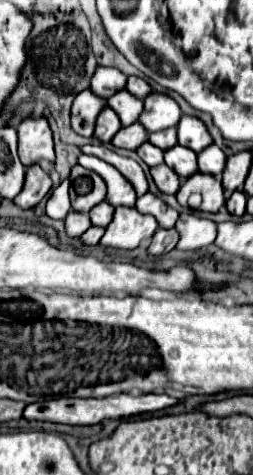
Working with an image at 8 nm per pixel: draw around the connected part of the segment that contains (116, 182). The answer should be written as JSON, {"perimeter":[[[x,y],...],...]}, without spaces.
{"perimeter":[[[82,154],[78,158],[78,164],[84,166],[84,168],[94,170],[96,174],[100,174],[104,178],[104,182],[108,186],[106,202],[110,202],[112,206],[134,206],[136,190],[114,166],[108,166],[108,162],[104,162],[100,158],[86,156],[86,154]]]}

